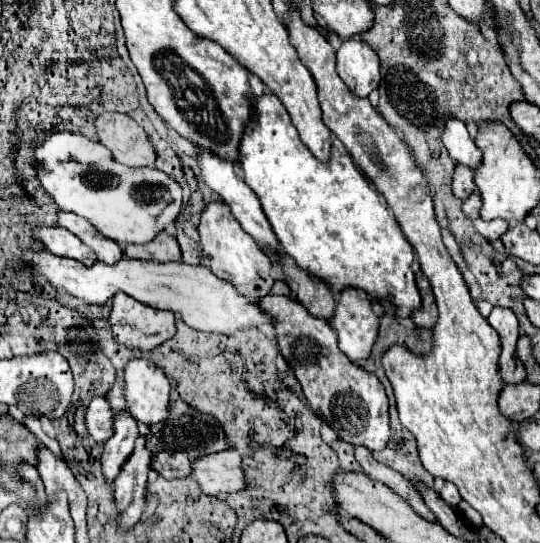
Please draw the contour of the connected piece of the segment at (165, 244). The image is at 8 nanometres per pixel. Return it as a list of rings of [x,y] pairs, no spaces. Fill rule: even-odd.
[[[160,232],[152,242],[148,244],[128,244],[126,246],[126,256],[136,258],[136,260],[158,260],[158,262],[168,262],[168,260],[180,260],[180,246],[176,238],[168,232]]]

